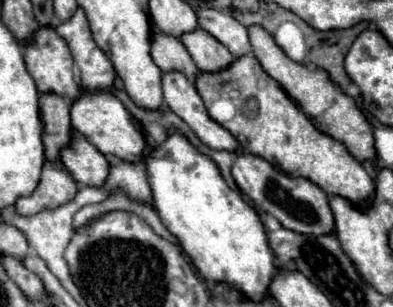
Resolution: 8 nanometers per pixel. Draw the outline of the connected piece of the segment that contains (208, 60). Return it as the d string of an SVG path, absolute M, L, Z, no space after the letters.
M200 27L196 31L180 35L180 41L188 49L200 71L220 71L228 67L234 59L234 55L216 37L208 35L208 31Z

